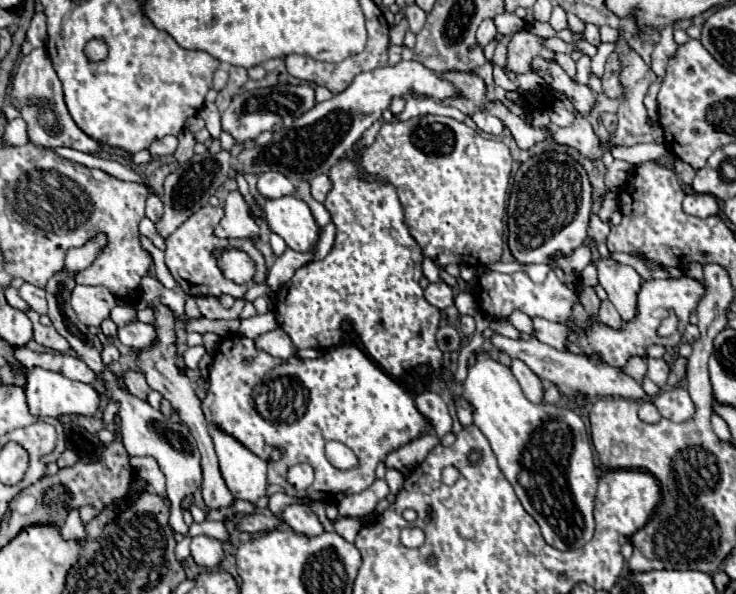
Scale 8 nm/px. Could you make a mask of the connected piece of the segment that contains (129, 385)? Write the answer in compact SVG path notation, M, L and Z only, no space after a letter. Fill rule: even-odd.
M124 371L122 381L124 381L124 387L126 387L132 395L136 395L136 397L140 397L140 399L146 401L146 397L148 397L148 393L150 393L150 385L146 383L144 373L140 373L140 371Z

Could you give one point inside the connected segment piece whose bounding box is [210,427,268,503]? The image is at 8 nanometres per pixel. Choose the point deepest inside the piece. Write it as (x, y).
(245, 473)

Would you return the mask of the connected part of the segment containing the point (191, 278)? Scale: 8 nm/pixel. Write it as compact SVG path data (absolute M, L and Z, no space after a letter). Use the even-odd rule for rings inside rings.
M206 205L200 211L196 211L194 215L190 215L186 219L186 223L182 223L168 239L166 239L166 257L164 263L168 267L168 271L172 273L172 277L180 283L180 287L184 289L184 293L192 295L192 297L216 297L220 299L222 295L232 295L232 297L244 297L246 295L246 285L236 285L228 279L222 277L220 269L216 267L214 259L212 259L212 249L214 247L240 247L244 249L256 263L256 275L254 275L254 283L262 283L266 281L266 261L264 255L258 251L258 247L254 245L254 241L248 239L218 239L214 235L214 227L220 223L224 215L222 207L212 207Z

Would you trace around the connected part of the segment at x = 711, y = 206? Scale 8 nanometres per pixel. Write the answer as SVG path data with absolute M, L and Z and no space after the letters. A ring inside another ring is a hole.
M688 193L682 201L682 209L688 215L694 217L710 217L718 213L718 203L712 195L698 195L698 193Z

